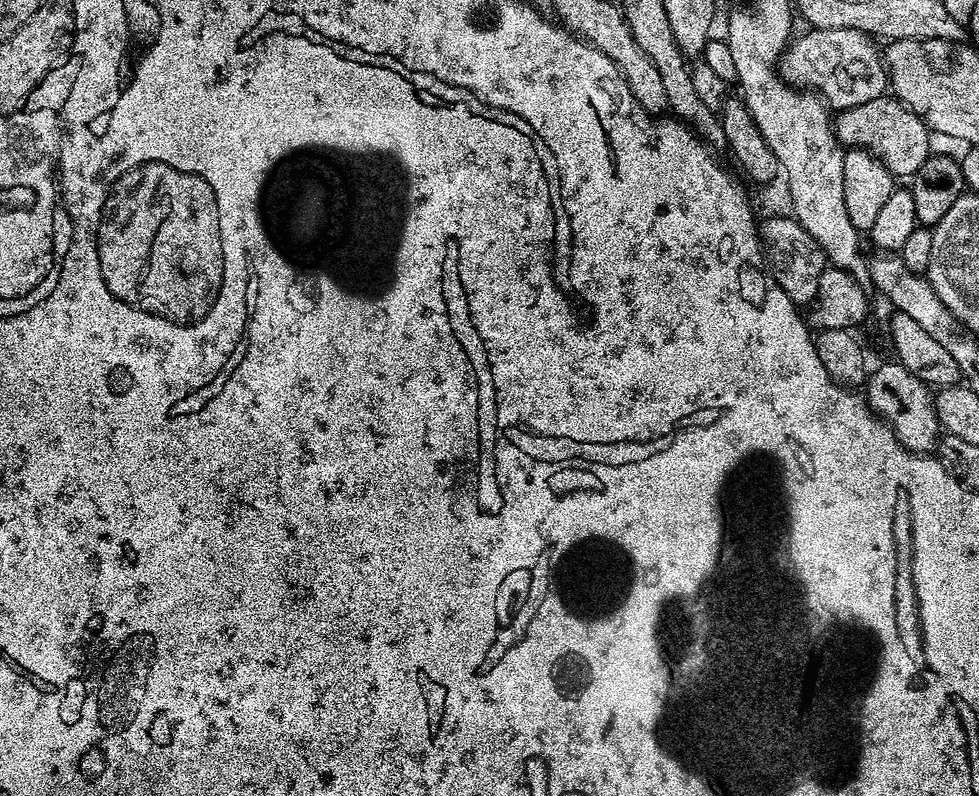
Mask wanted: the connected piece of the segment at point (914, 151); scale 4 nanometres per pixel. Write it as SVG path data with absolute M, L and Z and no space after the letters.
M885 94L852 109L837 111L834 116L836 139L845 149L865 148L877 156L897 178L912 178L931 153L930 129L924 120L895 95Z

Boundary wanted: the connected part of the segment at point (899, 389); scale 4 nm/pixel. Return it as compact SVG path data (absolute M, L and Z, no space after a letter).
M884 362L879 365L880 410L876 415L892 429L892 433L908 451L931 453L942 436L933 389L921 382L914 374L910 374L906 366L898 362L891 363Z

